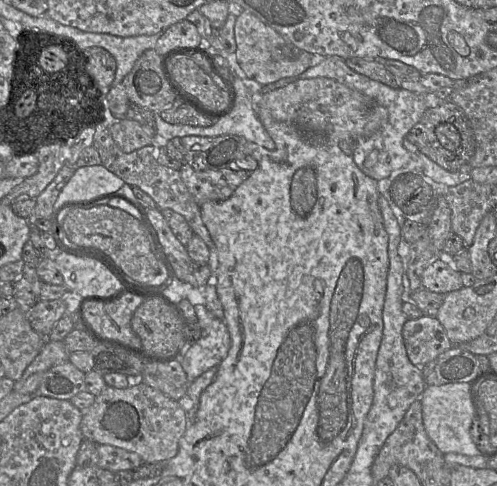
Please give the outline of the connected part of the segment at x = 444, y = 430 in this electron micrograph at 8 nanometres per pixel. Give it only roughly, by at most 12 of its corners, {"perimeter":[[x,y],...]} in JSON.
{"perimeter":[[468,383],[427,385],[426,433],[443,454],[479,455]]}

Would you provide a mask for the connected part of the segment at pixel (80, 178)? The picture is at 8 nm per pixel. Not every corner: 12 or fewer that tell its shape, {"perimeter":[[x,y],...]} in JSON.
{"perimeter":[[102,164],[78,167],[54,204],[118,192],[121,178]]}

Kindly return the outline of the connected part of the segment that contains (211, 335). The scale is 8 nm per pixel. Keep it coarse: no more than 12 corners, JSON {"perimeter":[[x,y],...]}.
{"perimeter":[[194,310],[201,337],[180,363],[189,384],[231,346],[224,319]]}

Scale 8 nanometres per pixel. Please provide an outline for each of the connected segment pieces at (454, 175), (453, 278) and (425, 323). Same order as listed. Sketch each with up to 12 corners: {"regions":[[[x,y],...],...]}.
{"regions":[[[408,141],[408,172],[425,175],[448,187],[470,179],[469,164],[450,172]],[[441,254],[422,274],[423,288],[447,294],[461,273]],[[436,317],[408,319],[408,358],[423,368],[453,347]]]}

